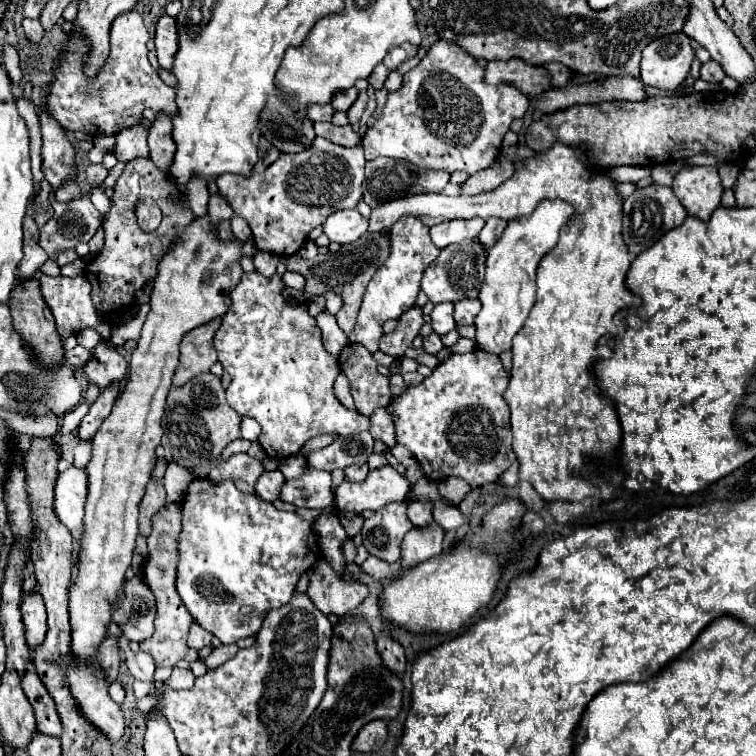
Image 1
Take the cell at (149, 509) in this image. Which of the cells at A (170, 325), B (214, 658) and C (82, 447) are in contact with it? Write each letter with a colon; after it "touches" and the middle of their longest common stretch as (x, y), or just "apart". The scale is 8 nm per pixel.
A: touches (138, 511)
B: apart
C: apart

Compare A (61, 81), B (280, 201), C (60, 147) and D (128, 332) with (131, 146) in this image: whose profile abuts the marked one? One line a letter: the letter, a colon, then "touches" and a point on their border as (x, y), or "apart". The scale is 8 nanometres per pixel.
A: touches (126, 128)
B: apart
C: apart
D: apart

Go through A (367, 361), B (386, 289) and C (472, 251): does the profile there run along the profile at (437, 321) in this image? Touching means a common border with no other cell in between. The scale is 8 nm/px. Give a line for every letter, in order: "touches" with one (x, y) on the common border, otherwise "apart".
A: apart
B: apart
C: touches (444, 301)

